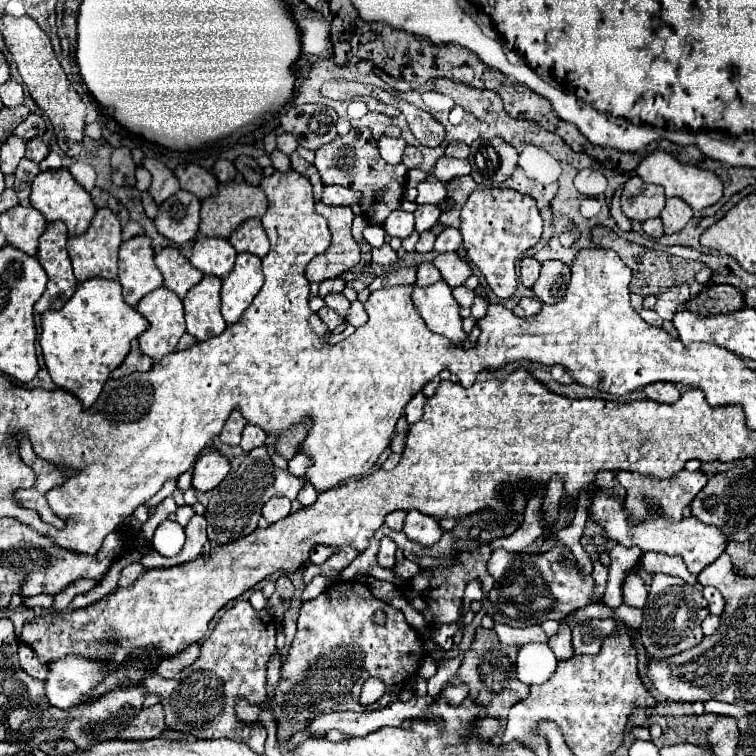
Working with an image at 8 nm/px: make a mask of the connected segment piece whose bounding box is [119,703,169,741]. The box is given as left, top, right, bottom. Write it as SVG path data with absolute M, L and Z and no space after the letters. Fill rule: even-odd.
M161 703L153 707L145 707L139 711L139 715L133 717L133 721L121 731L121 739L133 739L133 741L143 741L143 739L153 739L159 737L163 731L169 727L165 725L163 717L163 707Z

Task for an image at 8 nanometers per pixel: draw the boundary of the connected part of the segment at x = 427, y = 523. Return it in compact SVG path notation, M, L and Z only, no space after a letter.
M409 511L405 517L405 523L403 523L403 533L415 543L419 543L423 547L431 547L439 541L439 537L443 535L443 529L439 527L439 523L433 517Z

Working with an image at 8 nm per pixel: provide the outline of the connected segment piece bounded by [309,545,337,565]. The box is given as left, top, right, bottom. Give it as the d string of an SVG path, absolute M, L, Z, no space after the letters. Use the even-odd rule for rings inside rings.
M319 545L319 547L315 547L315 553L311 553L309 561L315 563L315 565L321 565L321 563L325 563L335 551L337 551L337 549L331 549L331 547L323 547L323 545Z

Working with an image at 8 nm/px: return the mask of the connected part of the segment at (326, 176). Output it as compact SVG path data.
M351 129L347 135L339 135L335 141L323 145L315 153L315 167L325 185L343 185L361 193L359 199L361 211L377 223L383 223L387 215L399 209L401 205L407 169L403 163L391 165L381 159L377 151L377 143L369 129Z

